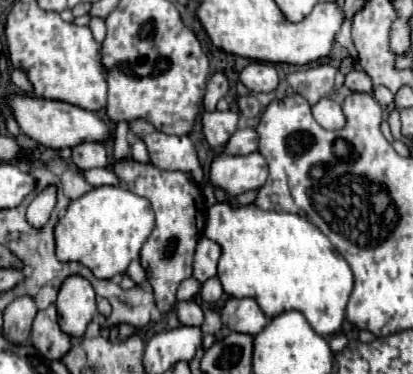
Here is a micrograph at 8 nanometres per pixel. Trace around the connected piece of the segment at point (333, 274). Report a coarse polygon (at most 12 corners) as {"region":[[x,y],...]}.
{"region":[[221,202],[227,296],[341,328],[353,272],[297,214]]}

